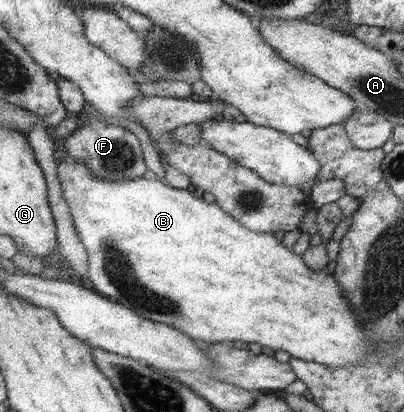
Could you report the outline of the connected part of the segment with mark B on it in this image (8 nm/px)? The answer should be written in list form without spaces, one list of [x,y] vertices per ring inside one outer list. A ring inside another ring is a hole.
[[[67,155],[58,164],[57,177],[64,203],[68,207],[73,226],[80,243],[87,253],[86,284],[97,294],[105,298],[119,302],[128,309],[135,310],[140,317],[150,321],[160,322],[164,325],[174,326],[182,333],[187,334],[192,340],[200,340],[206,343],[227,343],[240,341],[245,344],[258,344],[275,351],[286,351],[289,357],[295,357],[302,361],[313,361],[330,367],[344,367],[354,365],[357,361],[366,358],[367,353],[373,351],[372,343],[366,339],[365,329],[361,326],[357,315],[349,306],[336,277],[327,273],[325,267],[321,270],[308,268],[303,258],[294,254],[287,241],[276,239],[272,232],[257,232],[249,230],[235,220],[230,214],[220,210],[212,203],[196,199],[185,189],[176,189],[168,186],[164,180],[150,180],[139,177],[138,179],[124,179],[121,181],[104,181],[96,179],[84,167],[83,163],[76,163]]]

